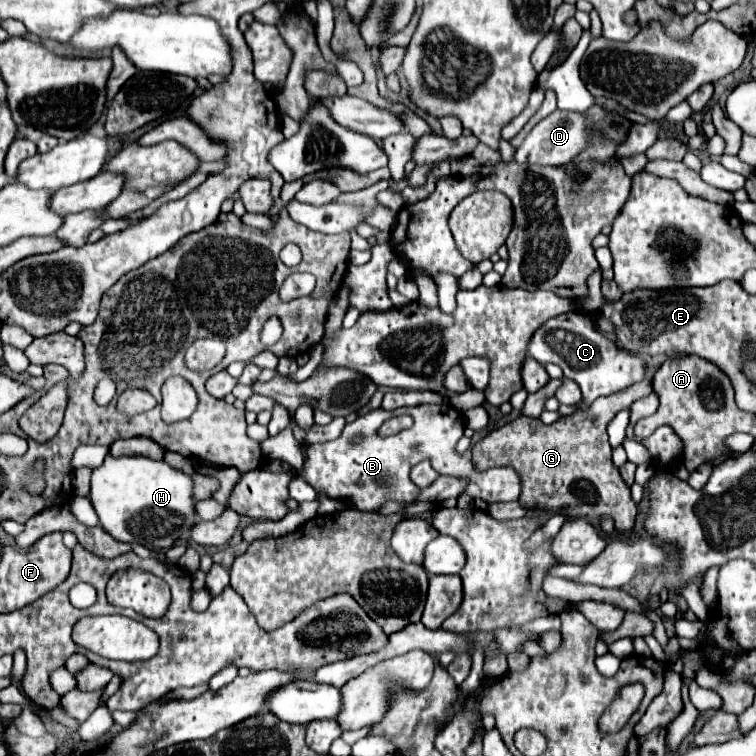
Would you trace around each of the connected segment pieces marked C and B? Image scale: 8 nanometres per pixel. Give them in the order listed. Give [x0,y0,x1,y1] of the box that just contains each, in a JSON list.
[[528,312,648,404],[302,404,520,512]]

